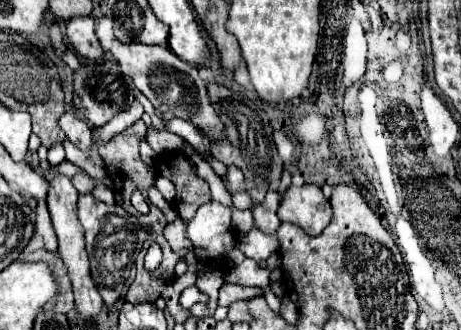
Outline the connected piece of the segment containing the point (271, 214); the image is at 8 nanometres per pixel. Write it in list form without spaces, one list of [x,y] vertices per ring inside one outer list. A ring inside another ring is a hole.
[[[267,191],[265,201],[261,203],[261,209],[253,209],[253,217],[255,217],[255,225],[261,231],[277,231],[277,227],[281,225],[281,221],[277,219],[277,207],[279,207],[281,195],[277,191]]]

